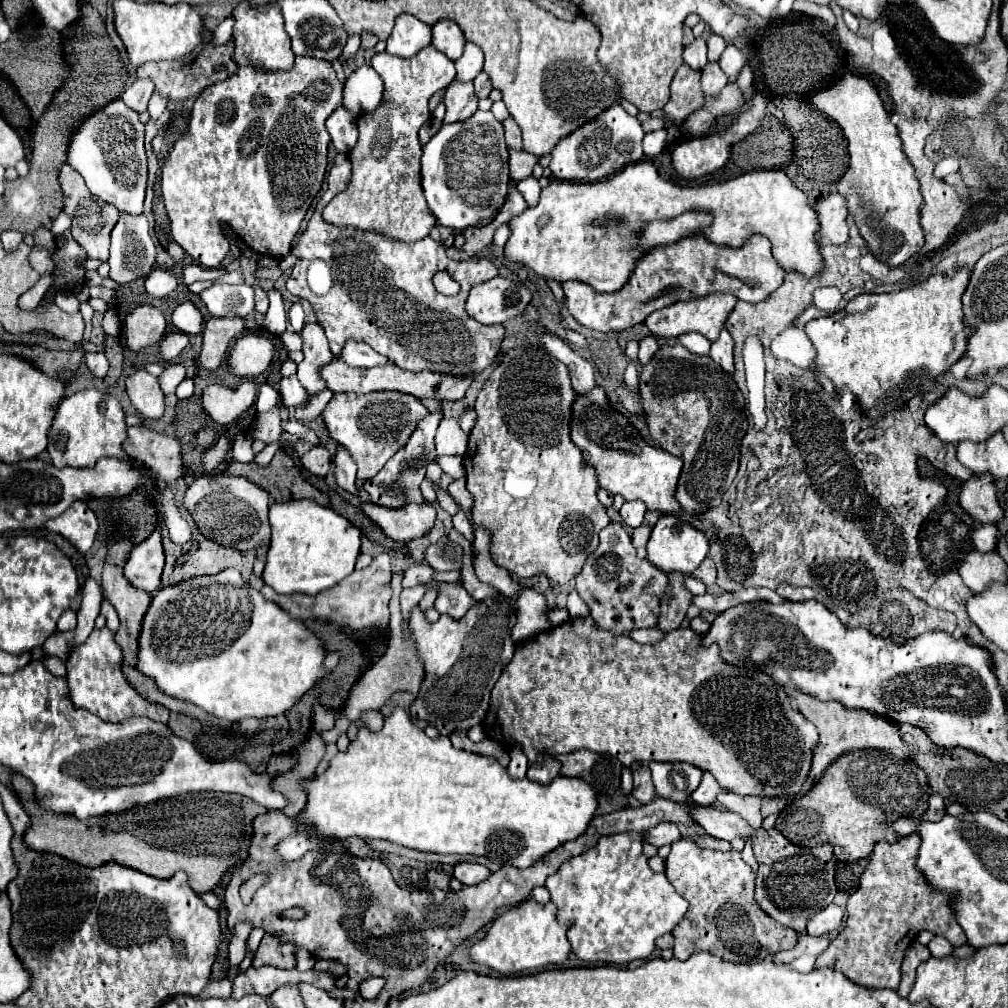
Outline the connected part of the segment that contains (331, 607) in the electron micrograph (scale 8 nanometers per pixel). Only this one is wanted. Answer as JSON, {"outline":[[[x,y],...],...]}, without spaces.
{"outline":[[[380,553],[374,557],[374,561],[362,569],[354,571],[348,575],[342,583],[338,583],[332,589],[326,589],[318,595],[304,595],[304,593],[292,593],[292,595],[282,595],[276,593],[272,587],[264,585],[262,595],[274,603],[278,603],[282,609],[286,609],[292,617],[316,617],[316,619],[326,619],[336,625],[350,625],[354,631],[360,631],[364,627],[376,627],[380,631],[386,629],[388,625],[388,601],[392,595],[390,589],[390,557],[388,553]]]}

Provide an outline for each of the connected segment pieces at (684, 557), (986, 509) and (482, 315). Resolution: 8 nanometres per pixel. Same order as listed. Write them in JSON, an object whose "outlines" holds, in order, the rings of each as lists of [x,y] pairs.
{"outlines":[[[[664,515],[654,525],[646,549],[648,549],[648,561],[654,563],[658,569],[662,569],[662,571],[682,571],[684,575],[690,575],[702,563],[702,559],[708,555],[708,545],[710,543],[708,543],[706,535],[702,531],[698,531],[692,525],[680,521],[678,517]]],[[[972,475],[968,481],[964,481],[960,489],[960,505],[978,523],[998,523],[998,519],[1004,515],[990,475]]],[[[494,277],[486,283],[472,287],[466,301],[466,311],[470,317],[484,325],[504,323],[506,319],[524,315],[532,301],[532,291],[528,281],[512,281]]]]}

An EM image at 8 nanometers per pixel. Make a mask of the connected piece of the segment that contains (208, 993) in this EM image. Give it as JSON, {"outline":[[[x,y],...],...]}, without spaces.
{"outline":[[[228,979],[211,980],[208,982],[204,990],[201,992],[201,998],[210,997],[229,997],[232,993],[233,982]]]}

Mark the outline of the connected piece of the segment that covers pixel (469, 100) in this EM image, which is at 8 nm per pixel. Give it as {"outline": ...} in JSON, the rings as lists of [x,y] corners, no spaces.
{"outline":[[[452,81],[444,93],[446,117],[444,123],[468,119],[478,109],[478,97],[474,93],[472,81]]]}

